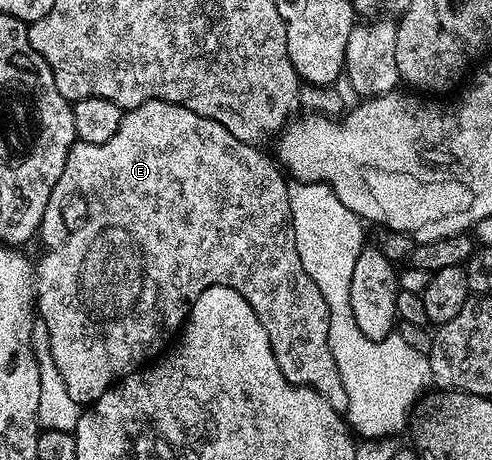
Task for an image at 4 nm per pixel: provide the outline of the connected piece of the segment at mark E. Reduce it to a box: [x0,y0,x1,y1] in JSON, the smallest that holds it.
[34,99,346,412]

